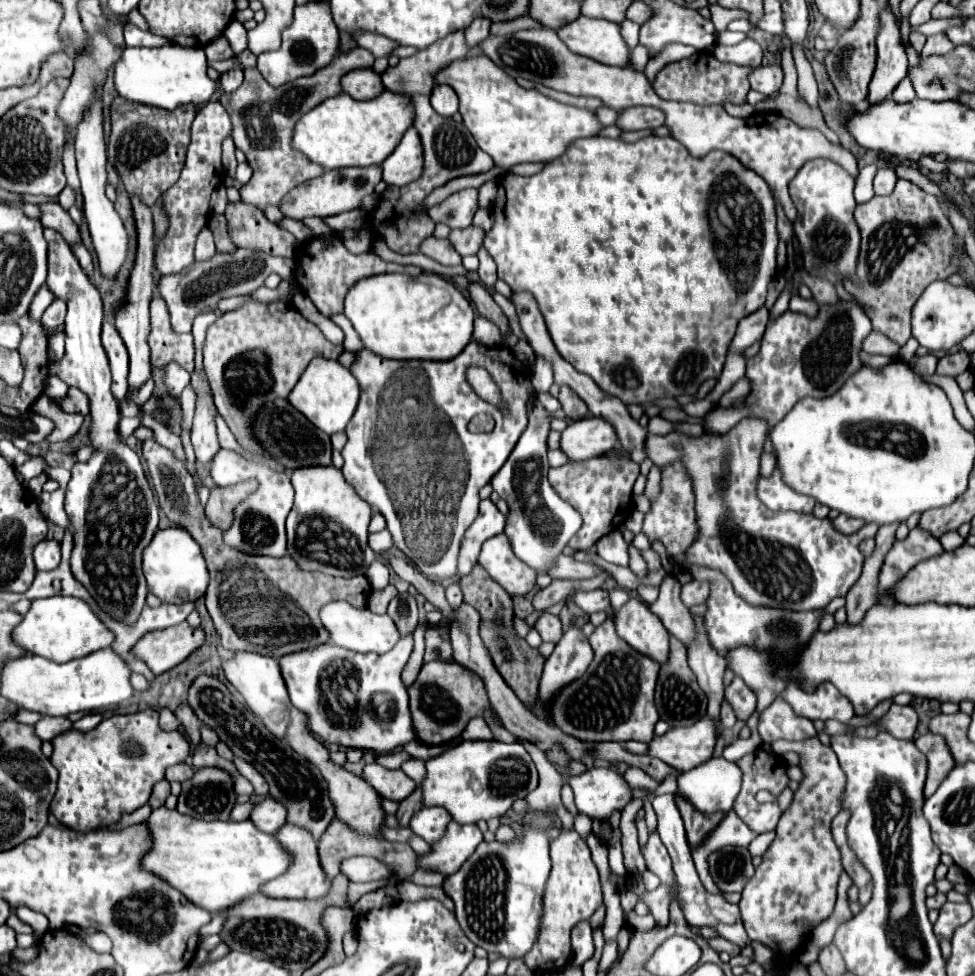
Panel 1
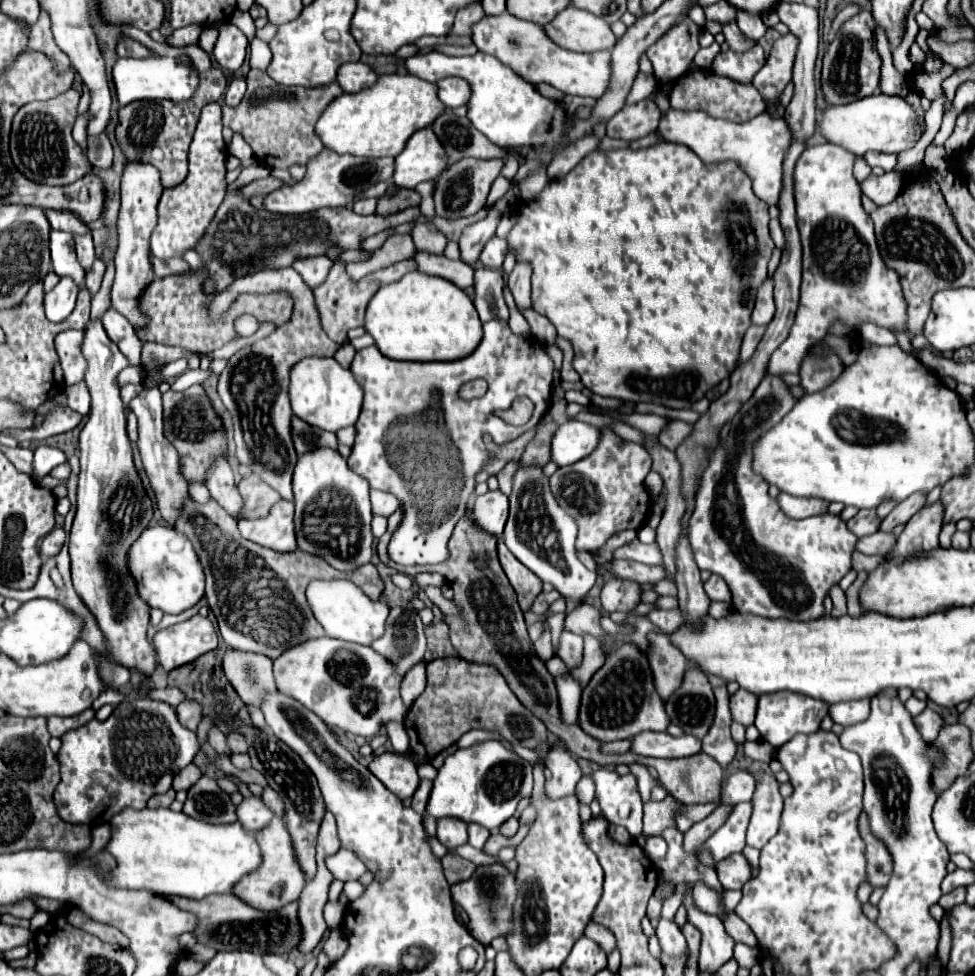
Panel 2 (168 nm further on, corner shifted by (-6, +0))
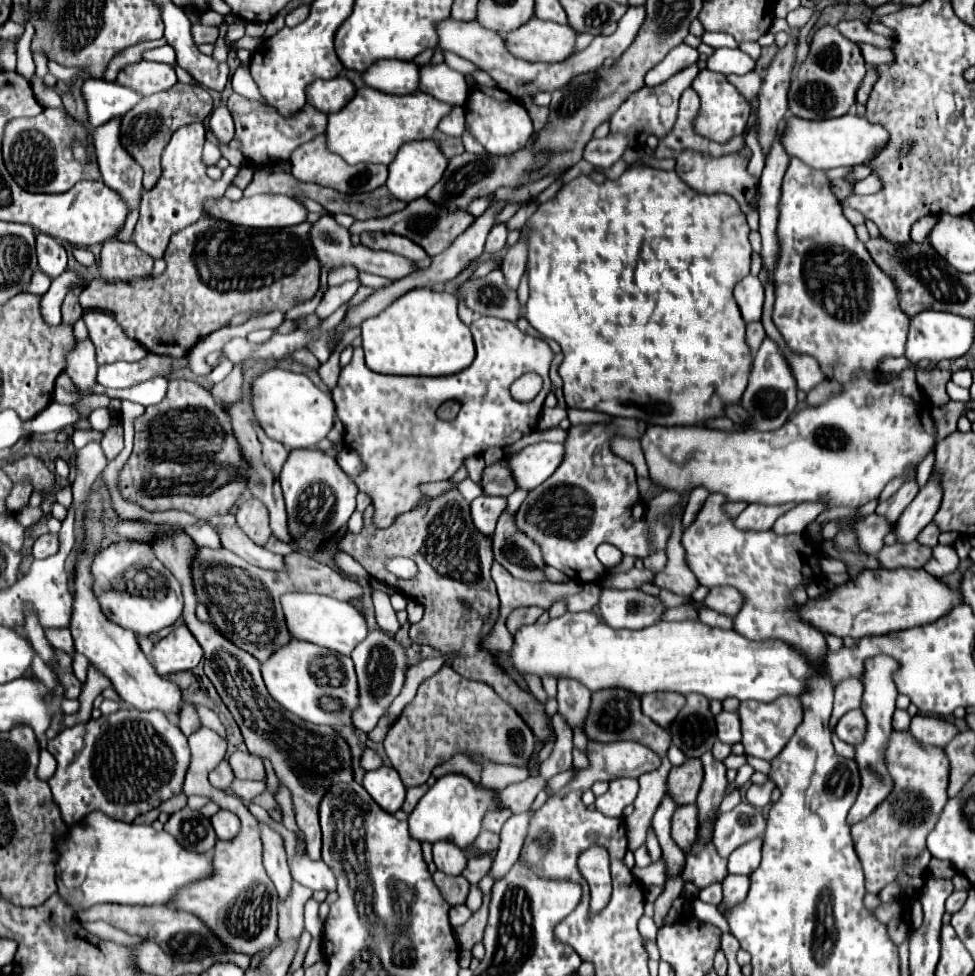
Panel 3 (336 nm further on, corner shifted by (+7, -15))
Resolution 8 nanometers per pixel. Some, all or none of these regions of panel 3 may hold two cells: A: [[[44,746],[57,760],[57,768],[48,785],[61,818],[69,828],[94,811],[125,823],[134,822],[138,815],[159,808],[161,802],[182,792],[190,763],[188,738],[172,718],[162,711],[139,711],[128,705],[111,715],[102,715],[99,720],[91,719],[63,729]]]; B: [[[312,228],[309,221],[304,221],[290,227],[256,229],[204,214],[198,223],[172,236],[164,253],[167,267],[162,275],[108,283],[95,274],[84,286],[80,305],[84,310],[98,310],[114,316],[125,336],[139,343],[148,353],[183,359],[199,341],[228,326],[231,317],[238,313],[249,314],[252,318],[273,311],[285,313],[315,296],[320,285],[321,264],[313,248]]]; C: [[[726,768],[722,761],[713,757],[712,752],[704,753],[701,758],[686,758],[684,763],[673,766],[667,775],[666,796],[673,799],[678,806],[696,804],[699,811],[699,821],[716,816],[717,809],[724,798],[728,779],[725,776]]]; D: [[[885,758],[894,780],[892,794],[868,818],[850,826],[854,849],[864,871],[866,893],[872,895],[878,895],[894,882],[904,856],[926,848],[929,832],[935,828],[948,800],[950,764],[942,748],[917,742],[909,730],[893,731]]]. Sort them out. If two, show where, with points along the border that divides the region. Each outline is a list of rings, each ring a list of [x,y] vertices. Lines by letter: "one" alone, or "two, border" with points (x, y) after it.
A: one
B: one
C: two, border (701, 758), (703, 778), (699, 785), (696, 803)
D: one

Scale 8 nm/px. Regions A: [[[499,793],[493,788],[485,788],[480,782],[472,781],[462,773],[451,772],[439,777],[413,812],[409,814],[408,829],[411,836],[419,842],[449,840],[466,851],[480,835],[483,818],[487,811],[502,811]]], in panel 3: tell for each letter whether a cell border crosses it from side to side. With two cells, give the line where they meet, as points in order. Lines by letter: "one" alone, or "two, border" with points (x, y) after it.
A: one

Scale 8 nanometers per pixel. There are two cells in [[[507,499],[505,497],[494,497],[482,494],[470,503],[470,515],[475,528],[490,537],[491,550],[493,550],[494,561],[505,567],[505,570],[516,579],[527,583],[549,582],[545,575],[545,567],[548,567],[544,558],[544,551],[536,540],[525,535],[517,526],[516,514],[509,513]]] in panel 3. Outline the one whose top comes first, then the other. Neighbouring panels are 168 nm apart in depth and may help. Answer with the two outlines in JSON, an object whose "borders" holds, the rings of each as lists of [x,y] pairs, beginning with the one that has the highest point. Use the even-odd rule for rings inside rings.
{"borders":[[[[482,494],[476,497],[470,503],[470,515],[475,528],[478,531],[490,537],[496,528],[499,516],[507,508],[507,499],[505,497],[494,497]]],[[[502,511],[494,532],[490,536],[494,561],[516,579],[527,583],[549,582],[545,575],[548,567],[544,551],[536,540],[525,535],[517,526],[516,514]]]]}

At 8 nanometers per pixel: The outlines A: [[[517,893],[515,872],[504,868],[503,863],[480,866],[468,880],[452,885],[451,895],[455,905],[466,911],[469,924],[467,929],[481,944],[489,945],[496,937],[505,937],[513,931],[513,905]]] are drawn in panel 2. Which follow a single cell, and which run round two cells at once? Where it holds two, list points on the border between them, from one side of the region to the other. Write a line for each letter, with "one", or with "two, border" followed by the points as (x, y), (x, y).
A: one

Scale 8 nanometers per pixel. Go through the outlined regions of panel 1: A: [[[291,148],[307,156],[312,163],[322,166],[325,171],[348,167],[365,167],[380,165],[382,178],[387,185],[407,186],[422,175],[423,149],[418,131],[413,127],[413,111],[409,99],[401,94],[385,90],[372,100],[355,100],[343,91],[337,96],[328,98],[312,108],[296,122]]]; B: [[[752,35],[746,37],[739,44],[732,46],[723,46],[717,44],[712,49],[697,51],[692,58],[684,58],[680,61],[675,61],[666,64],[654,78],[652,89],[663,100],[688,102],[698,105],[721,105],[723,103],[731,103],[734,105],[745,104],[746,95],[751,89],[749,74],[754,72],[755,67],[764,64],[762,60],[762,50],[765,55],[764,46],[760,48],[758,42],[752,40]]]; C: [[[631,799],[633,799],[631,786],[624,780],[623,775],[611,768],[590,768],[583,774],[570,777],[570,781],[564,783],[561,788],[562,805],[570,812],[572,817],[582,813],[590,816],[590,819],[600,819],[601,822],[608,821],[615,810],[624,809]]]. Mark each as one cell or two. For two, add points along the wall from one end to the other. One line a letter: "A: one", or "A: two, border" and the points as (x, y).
A: two, border (412, 127), (401, 136), (395, 147), (381, 164)
B: two, border (712, 49), (712, 53), (724, 62), (752, 65), (754, 67)
C: two, border (566, 783), (571, 787), (574, 804), (579, 812)

